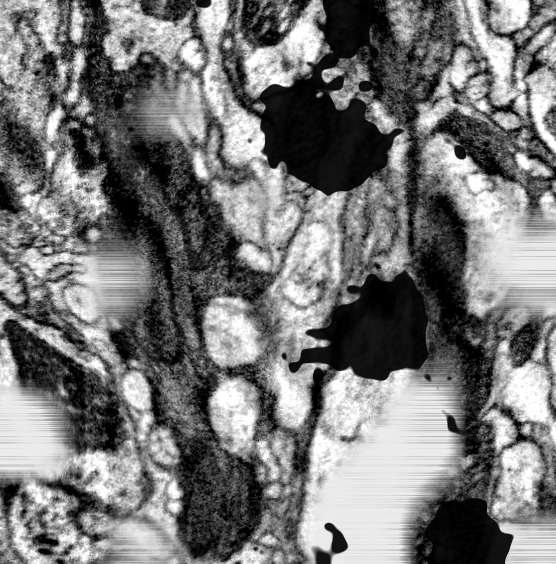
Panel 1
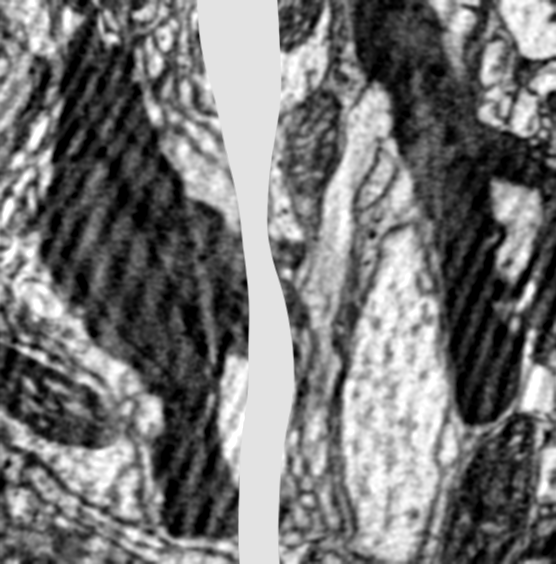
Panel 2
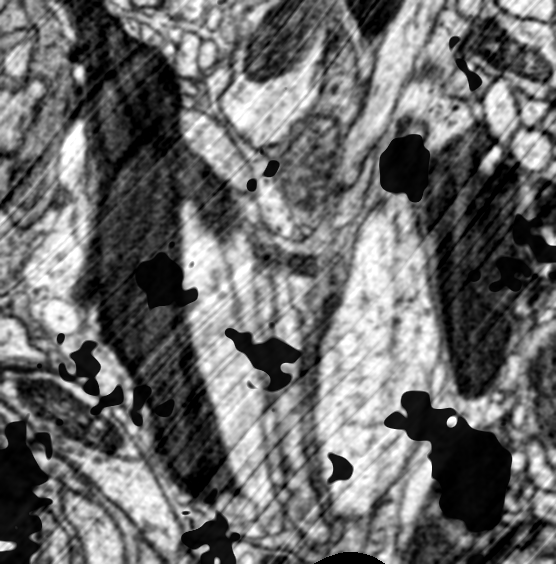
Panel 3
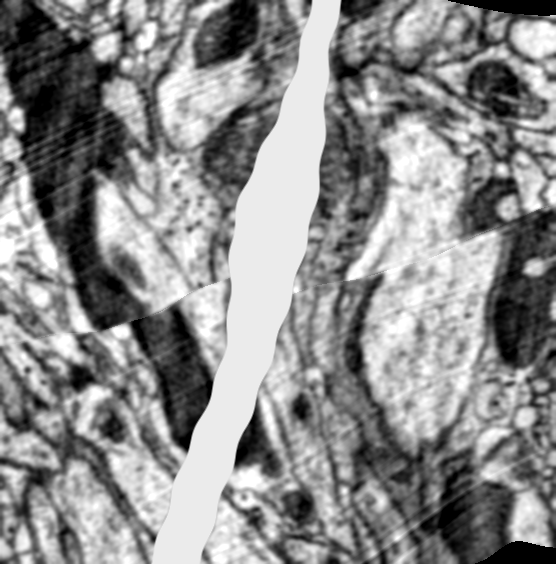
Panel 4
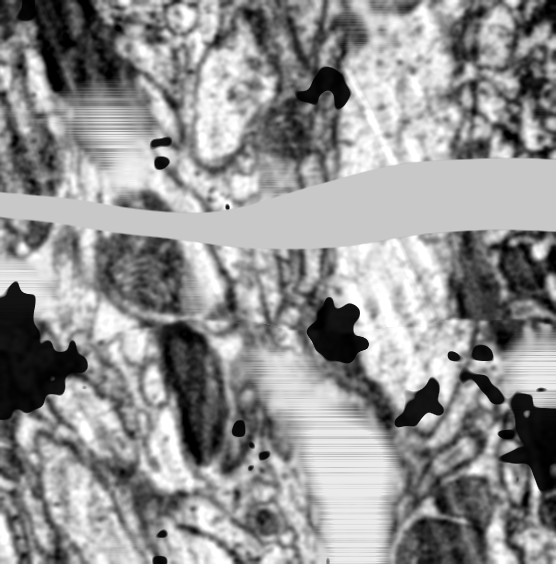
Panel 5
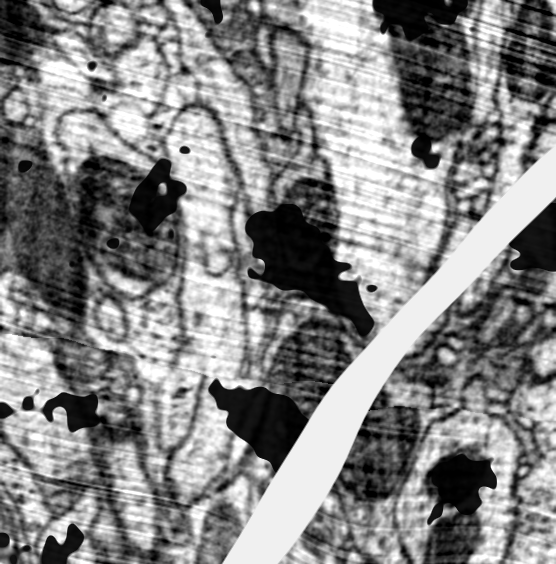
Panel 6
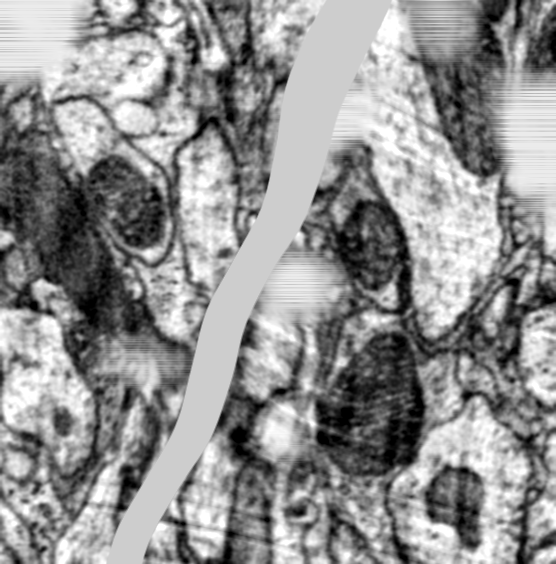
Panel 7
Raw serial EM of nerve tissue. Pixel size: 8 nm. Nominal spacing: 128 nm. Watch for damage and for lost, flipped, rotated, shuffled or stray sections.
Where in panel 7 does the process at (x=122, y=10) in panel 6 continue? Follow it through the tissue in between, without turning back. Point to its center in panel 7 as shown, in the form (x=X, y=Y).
(x=120, y=3)

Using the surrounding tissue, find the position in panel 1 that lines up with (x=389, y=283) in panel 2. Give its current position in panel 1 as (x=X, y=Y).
(x=383, y=272)

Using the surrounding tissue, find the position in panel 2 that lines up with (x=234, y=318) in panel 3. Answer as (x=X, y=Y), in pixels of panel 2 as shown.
(x=240, y=315)

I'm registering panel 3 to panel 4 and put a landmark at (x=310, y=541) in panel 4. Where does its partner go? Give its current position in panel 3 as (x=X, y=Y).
(x=252, y=544)

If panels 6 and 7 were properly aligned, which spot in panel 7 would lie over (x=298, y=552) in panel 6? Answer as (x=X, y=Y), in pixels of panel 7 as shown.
(x=272, y=525)

